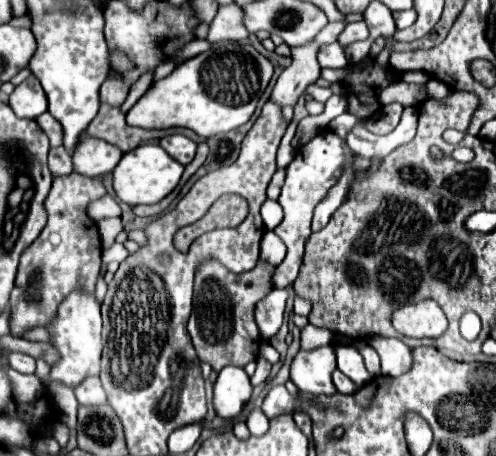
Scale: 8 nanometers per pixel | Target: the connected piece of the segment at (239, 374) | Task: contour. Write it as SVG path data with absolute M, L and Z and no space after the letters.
M226 366L220 370L216 380L216 394L214 394L214 410L220 418L230 420L236 418L246 402L252 396L252 384L248 374L242 368Z

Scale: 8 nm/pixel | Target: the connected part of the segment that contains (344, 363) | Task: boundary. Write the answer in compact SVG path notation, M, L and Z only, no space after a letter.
M334 344L336 350L336 368L346 374L356 386L364 386L372 376L368 374L360 352L352 344Z

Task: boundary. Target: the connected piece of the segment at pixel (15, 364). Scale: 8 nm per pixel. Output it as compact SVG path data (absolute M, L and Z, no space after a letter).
M10 352L10 366L20 374L34 374L36 360L20 352Z

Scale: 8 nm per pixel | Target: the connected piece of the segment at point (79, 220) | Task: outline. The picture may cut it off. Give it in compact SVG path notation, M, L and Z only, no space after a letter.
M78 172L54 178L52 190L46 198L48 224L40 232L40 236L36 238L36 244L28 246L20 258L16 284L14 284L14 290L10 296L10 334L12 336L22 338L26 330L32 330L36 326L46 326L48 322L52 322L60 302L70 292L74 292L74 290L94 292L96 282L98 282L98 274L100 274L100 234L98 234L96 222L88 218L86 206L90 204L90 200L96 200L104 194L106 194L106 188L98 178L90 178L90 176L84 176Z

